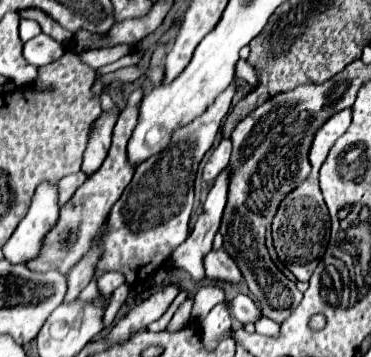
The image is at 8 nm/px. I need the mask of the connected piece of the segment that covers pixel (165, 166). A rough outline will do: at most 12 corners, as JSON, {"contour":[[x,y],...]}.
{"contour":[[236,80],[136,168],[98,270],[128,286],[188,238],[196,170]]}

